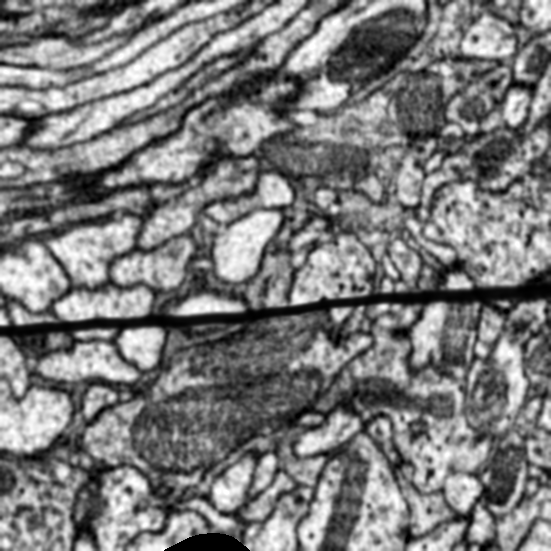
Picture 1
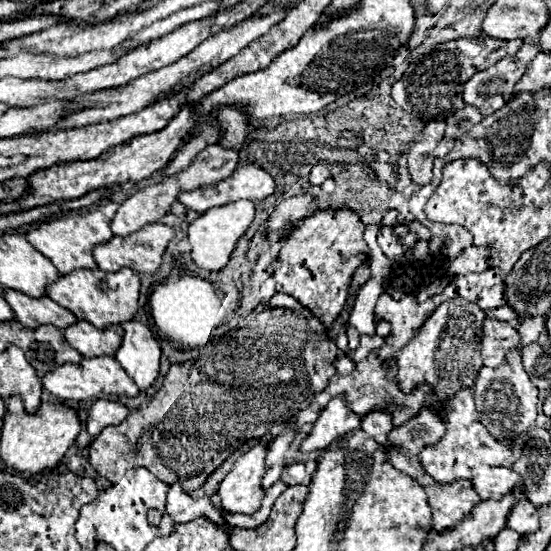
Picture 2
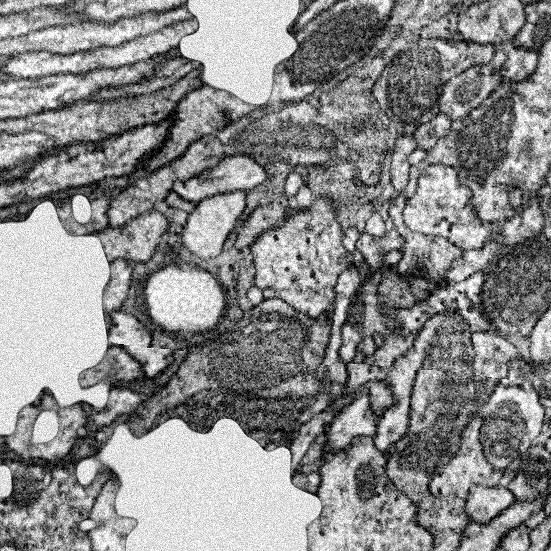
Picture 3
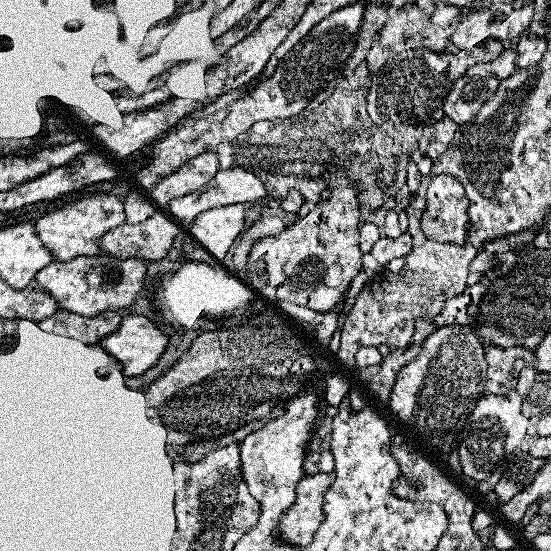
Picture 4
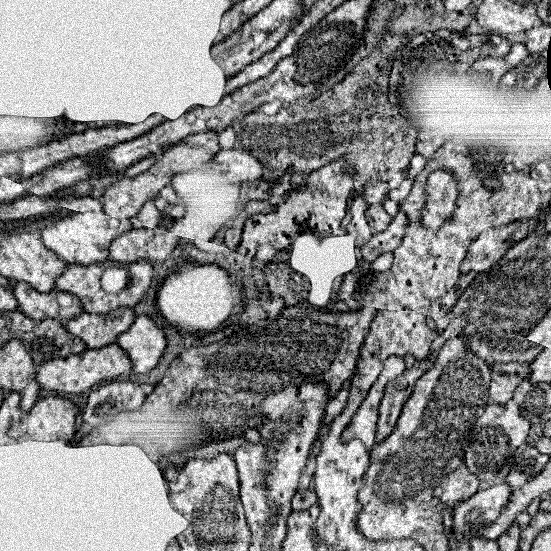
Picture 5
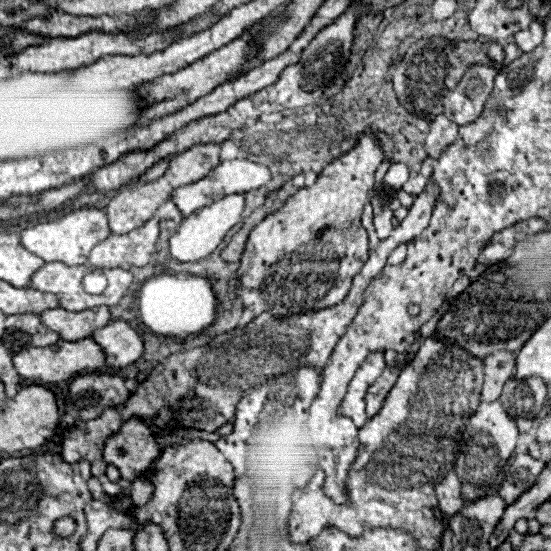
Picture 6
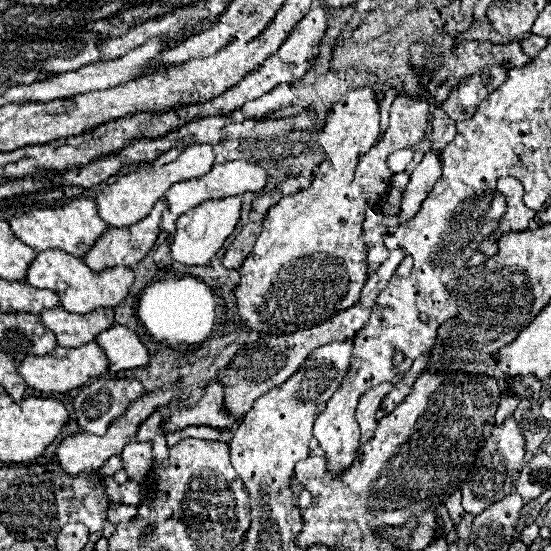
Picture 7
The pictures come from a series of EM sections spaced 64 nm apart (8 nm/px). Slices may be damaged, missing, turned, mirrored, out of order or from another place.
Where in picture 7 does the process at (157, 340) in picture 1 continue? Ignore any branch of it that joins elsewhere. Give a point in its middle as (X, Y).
(122, 345)

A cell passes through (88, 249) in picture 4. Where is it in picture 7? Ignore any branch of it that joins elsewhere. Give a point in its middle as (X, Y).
(74, 229)

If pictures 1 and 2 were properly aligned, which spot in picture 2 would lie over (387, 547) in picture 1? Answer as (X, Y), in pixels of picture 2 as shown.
(399, 536)

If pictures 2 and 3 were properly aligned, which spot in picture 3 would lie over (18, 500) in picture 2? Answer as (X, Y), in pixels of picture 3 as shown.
(33, 490)

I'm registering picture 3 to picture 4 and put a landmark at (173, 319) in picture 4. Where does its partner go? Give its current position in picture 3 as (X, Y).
(152, 319)

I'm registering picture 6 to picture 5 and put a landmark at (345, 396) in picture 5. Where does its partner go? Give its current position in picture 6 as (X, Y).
(325, 387)

